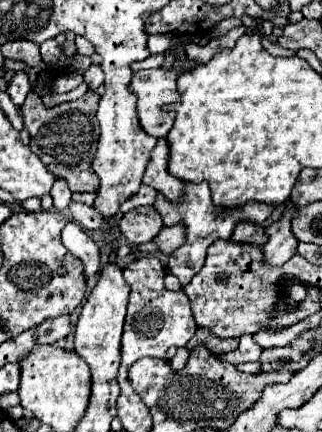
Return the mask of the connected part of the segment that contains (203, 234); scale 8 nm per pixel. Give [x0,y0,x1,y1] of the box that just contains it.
[155,183,273,287]

